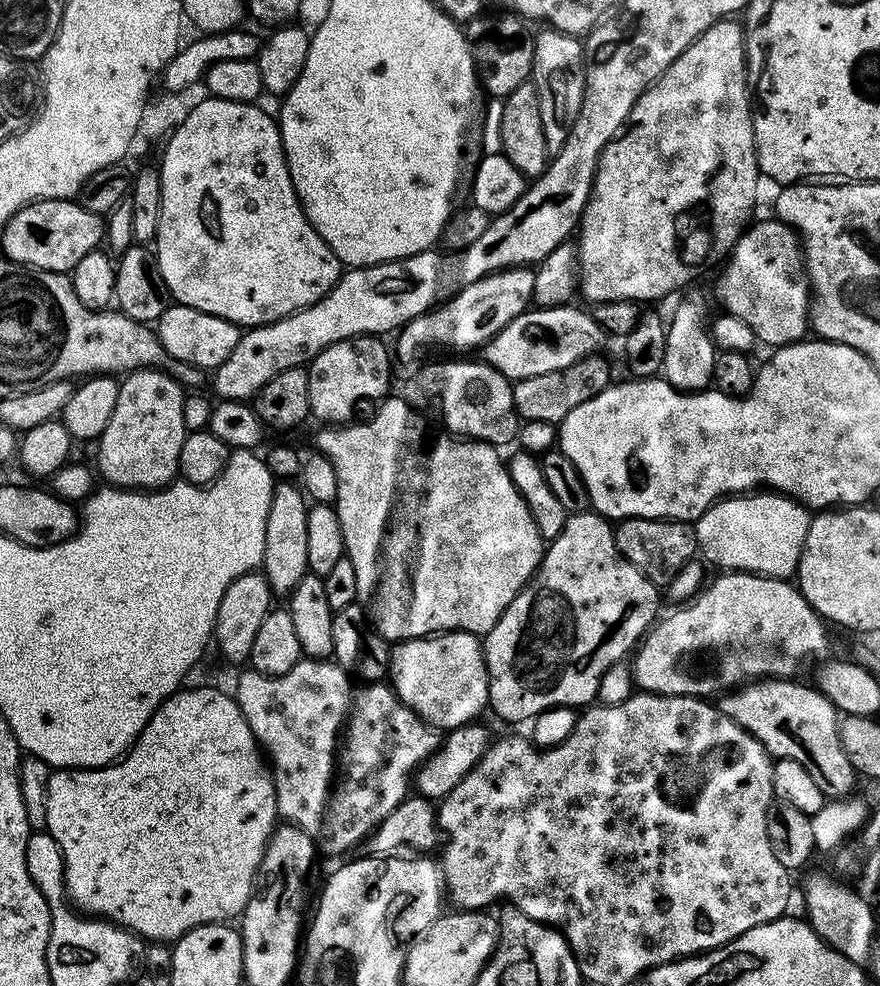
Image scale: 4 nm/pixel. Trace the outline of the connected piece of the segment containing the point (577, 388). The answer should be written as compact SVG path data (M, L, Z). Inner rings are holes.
M593 354L566 370L554 370L550 374L538 374L538 378L515 381L512 384L512 393L517 417L521 421L533 420L559 425L566 418L566 414L574 410L574 406L586 402L591 396L596 396L608 387L608 364L602 357L603 355Z

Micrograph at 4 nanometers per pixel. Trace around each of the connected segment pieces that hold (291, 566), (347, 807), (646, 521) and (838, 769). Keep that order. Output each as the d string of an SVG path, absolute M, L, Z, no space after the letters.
M277 483L273 487L270 514L266 518L266 546L262 571L268 577L273 593L280 598L287 597L288 593L294 590L294 586L298 586L298 582L302 582L302 578L309 575L306 554L310 550L310 537L306 535L306 518L310 504L303 491L295 483L292 484Z
M301 658L294 666L294 670L290 670L281 676L267 676L261 672L253 672L251 670L244 671L236 680L234 699L238 710L242 710L242 718L246 718L246 722L250 726L250 730L254 734L257 744L260 745L263 755L270 765L272 783L276 785L277 813L287 823L296 825L302 831L305 831L323 855L325 852L328 856L340 856L343 852L350 851L355 844L360 844L363 840L365 843L371 837L372 833L376 831L377 826L403 800L408 799L410 789L414 784L417 768L424 761L430 759L438 747L438 739L436 740L436 736L438 736L437 729L427 724L418 714L414 714L414 710L410 710L410 706L406 706L401 702L396 696L395 690L387 683L357 682L345 668L341 668L339 664L333 662L331 659L313 660L311 658Z
M629 516L628 519L619 521L615 525L614 531L618 550L651 584L657 586L670 583L691 562L692 555L697 555L698 552L696 529L691 523L682 520L655 520L654 518Z
M761 678L745 682L719 697L719 710L751 736L756 736L769 756L806 766L806 774L814 778L825 798L847 797L852 783L858 780L858 773L842 746L841 717L819 688L798 681L796 678Z

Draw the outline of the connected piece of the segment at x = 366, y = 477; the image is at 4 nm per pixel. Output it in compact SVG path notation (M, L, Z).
M395 394L381 399L375 408L376 413L369 420L357 419L347 424L324 426L316 436L316 444L320 447L317 449L323 456L330 458L330 462L334 462L334 474L338 474L338 494L334 507L342 522L346 559L354 562L354 578L358 578L359 603L364 605L364 611L372 621L373 628L377 628L381 636L389 642L419 640L422 636L435 636L453 630L487 634L498 622L498 618L502 618L510 602L514 602L516 595L536 575L544 558L546 541L530 514L528 503L514 486L505 457L503 455L500 457L496 453L499 451L493 445L486 444L482 440L453 439L448 434L431 436L430 433L424 432L424 420L420 417L423 415L413 408L407 399L400 397L399 400Z

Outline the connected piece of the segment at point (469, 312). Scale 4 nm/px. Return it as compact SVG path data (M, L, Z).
M521 266L491 272L489 276L478 278L478 282L470 282L470 286L454 293L443 304L430 312L423 312L399 329L395 337L395 359L397 356L400 360L412 360L423 348L436 348L439 344L449 344L452 348L478 348L486 344L527 309L532 299L534 280L535 271L531 267Z

